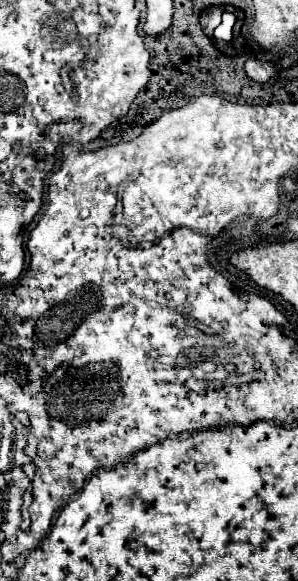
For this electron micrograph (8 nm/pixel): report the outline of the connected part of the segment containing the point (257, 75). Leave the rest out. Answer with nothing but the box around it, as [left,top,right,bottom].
[245,58,277,82]

